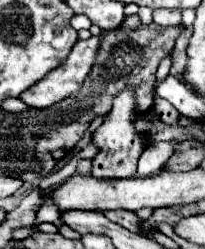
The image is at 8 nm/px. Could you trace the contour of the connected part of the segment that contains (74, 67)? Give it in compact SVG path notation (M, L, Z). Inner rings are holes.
M91 37L87 41L77 41L67 59L55 67L55 71L49 71L43 81L39 81L35 87L23 91L19 99L27 107L45 109L51 107L71 93L75 93L91 69L91 63L95 61L95 51L99 49L99 37Z

